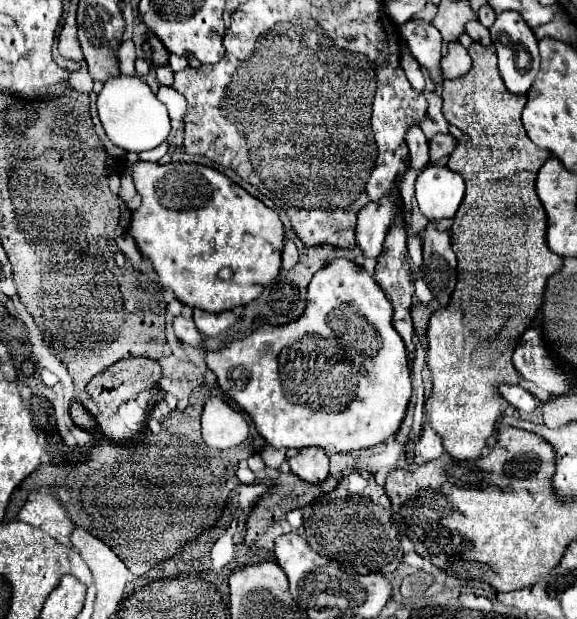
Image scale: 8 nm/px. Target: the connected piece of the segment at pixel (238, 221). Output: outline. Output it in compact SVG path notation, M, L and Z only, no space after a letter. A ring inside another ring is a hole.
M137 161L133 165L133 183L135 183L135 189L141 195L143 203L141 203L141 207L133 215L129 233L137 241L141 253L151 261L151 265L157 271L161 283L171 287L173 293L177 295L177 299L183 301L185 305L199 307L199 309L205 309L209 313L221 313L225 309L243 307L243 305L251 303L253 299L257 299L261 295L261 291L279 275L279 271L281 271L281 253L283 253L283 243L285 243L285 227L283 227L279 215L273 209L269 209L267 205L263 205L259 199L249 195L243 187L233 183L229 177L219 173L217 169L211 169L211 167L205 167L205 165L199 165L199 163L167 163L167 165L159 165L159 163L149 163L149 161ZM225 267L229 267L233 271L231 279L219 279L217 273L221 269L225 269Z

